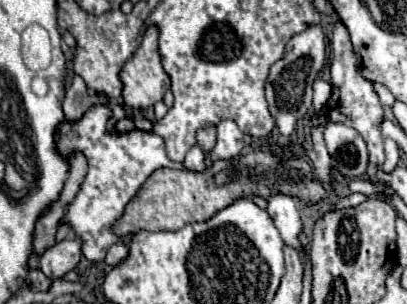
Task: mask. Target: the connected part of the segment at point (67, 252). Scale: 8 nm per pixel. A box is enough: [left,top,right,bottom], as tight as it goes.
[28,239,80,279]

